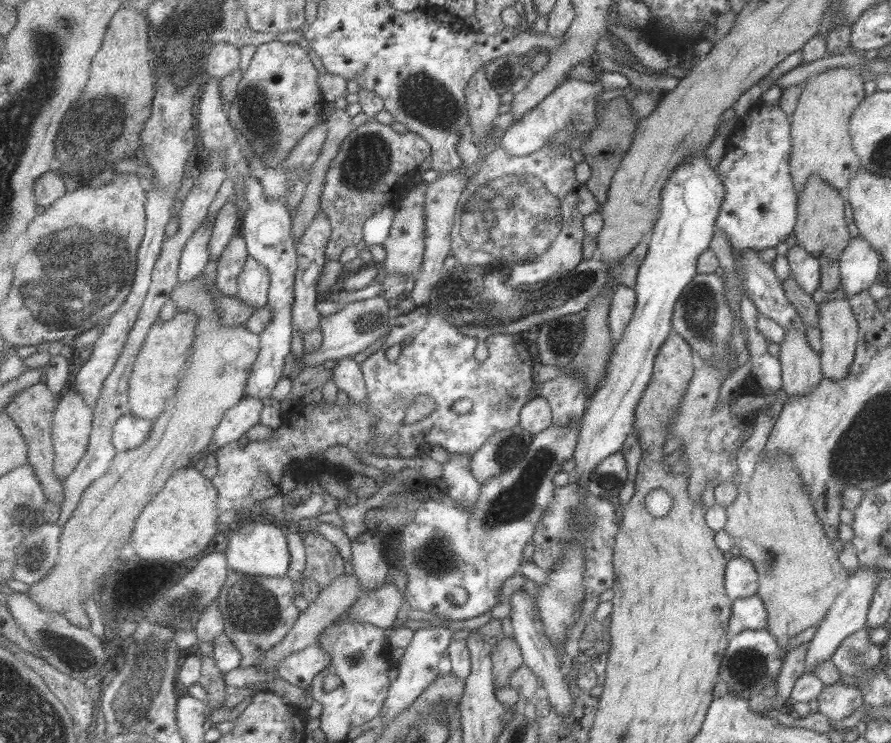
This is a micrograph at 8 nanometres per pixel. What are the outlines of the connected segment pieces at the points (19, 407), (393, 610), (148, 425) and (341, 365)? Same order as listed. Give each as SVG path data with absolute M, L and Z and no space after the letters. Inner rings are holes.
M41 382L31 388L19 393L9 406L5 407L7 414L17 421L19 429L30 449L30 464L34 465L35 472L38 473L39 480L42 481L46 489L46 496L51 503L63 506L65 503L66 490L64 480L61 480L55 472L55 461L57 458L54 448L54 415L61 402L62 396L55 394L49 389L46 383Z
M389 578L382 587L372 591L365 590L359 597L358 604L352 606L344 617L352 621L369 623L381 628L392 629L395 616L406 604L407 588L404 594Z
M131 412L121 417L113 427L114 446L118 452L131 451L146 443L151 436L153 420L135 417Z
M353 357L342 359L333 369L333 381L339 390L349 396L353 404L365 406L369 402L369 393L361 365Z

